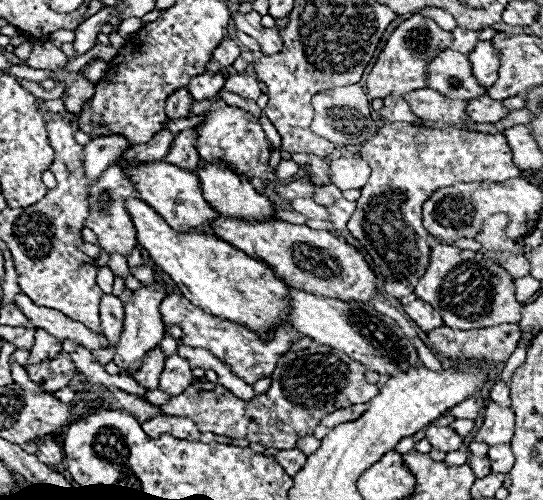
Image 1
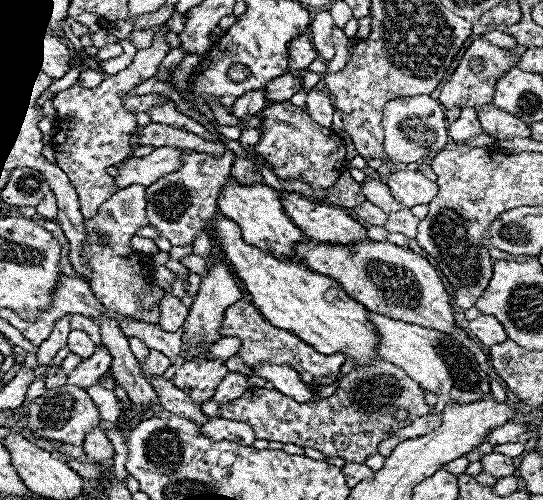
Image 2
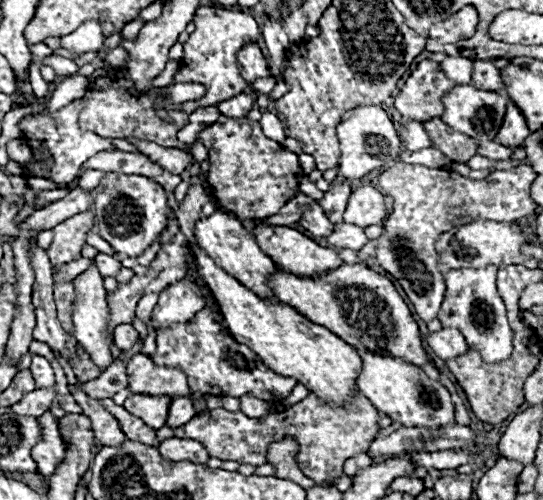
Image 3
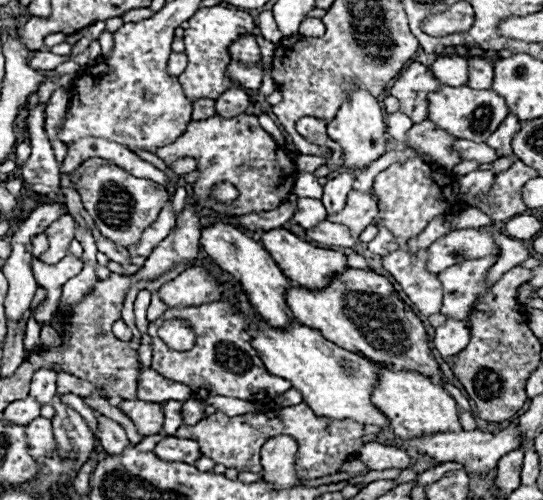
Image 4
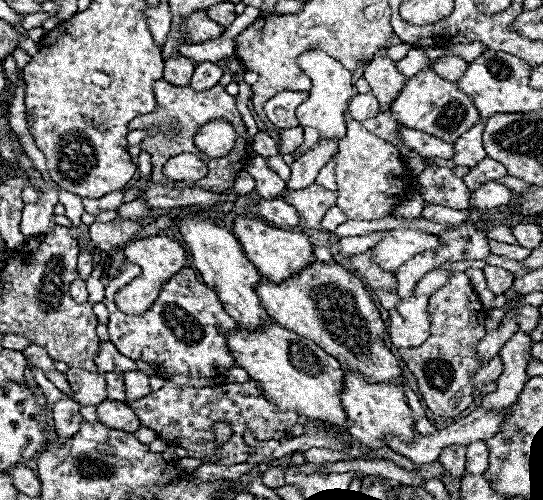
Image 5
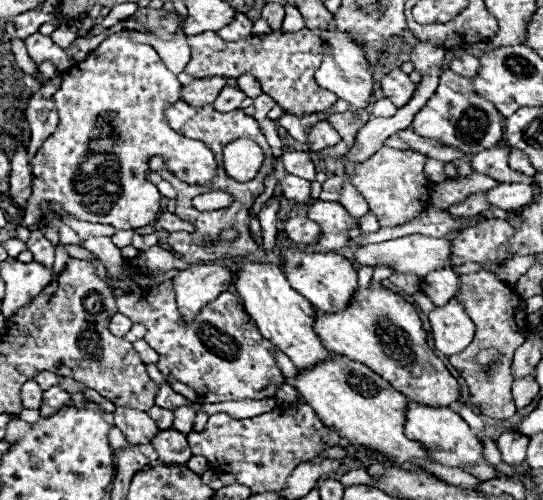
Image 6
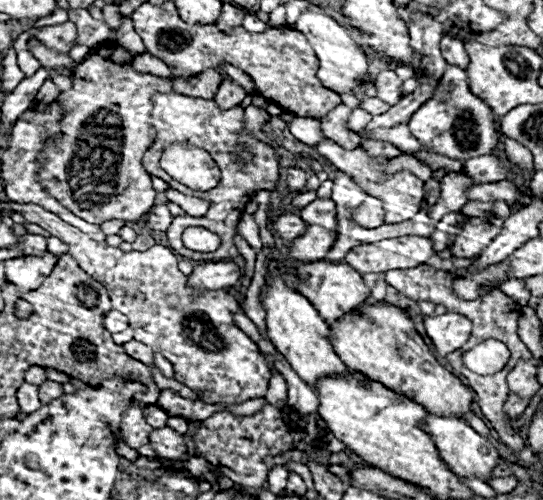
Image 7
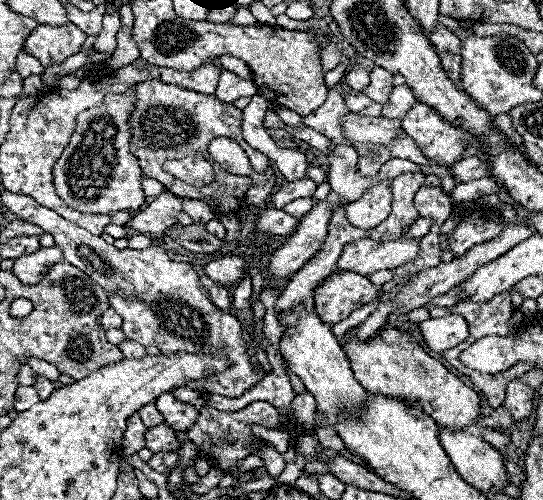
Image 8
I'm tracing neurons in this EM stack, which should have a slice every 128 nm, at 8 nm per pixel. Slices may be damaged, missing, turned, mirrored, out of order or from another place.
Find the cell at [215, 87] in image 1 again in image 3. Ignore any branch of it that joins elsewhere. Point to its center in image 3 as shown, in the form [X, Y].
[237, 108]

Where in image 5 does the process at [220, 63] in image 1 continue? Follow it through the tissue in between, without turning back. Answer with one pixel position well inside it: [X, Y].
[224, 14]

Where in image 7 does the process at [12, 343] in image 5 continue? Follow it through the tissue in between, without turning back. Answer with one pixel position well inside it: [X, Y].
[35, 376]

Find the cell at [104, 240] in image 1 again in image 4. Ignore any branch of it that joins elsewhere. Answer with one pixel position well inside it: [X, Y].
[123, 206]

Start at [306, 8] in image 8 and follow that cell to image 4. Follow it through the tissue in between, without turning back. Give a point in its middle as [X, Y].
[312, 28]

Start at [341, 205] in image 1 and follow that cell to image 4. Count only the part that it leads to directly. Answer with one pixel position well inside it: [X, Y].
[336, 235]

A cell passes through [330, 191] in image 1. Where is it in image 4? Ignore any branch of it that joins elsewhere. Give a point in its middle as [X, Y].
[335, 194]

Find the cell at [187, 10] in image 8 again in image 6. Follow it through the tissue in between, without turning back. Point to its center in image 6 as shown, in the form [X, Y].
[206, 12]

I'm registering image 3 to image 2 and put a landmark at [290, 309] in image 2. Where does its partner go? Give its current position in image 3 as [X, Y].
[249, 328]

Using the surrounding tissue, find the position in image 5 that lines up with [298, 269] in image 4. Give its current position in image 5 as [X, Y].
[259, 248]

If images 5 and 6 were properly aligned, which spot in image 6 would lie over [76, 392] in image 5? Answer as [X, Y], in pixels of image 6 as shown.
[128, 428]

